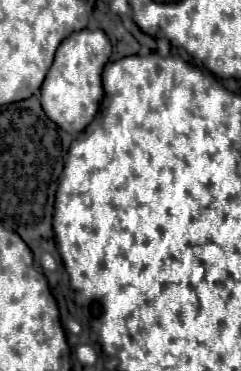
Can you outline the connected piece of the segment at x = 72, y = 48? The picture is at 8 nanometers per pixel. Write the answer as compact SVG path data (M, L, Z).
M88 28L68 36L56 50L54 64L48 70L48 76L42 84L40 104L46 116L72 136L82 132L92 122L92 118L96 116L100 108L100 102L104 96L100 76L102 76L104 64L110 58L110 52L112 52L112 46L108 36L102 30L88 30Z

